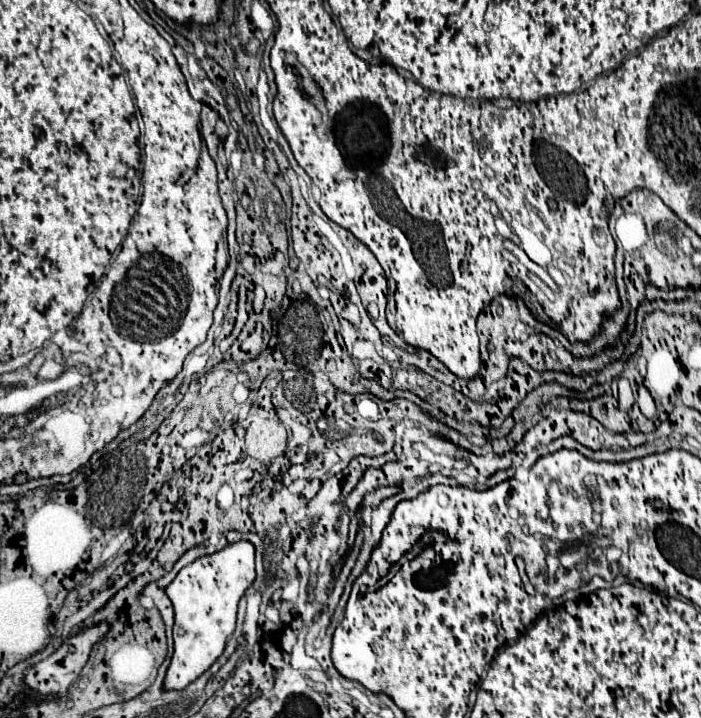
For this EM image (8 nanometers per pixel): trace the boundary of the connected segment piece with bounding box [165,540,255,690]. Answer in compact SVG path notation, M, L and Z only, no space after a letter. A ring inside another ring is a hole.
M235 542L229 544L227 548L197 558L189 566L185 566L177 578L167 586L167 596L173 602L175 608L175 626L173 626L173 640L175 640L175 654L171 658L171 666L167 670L165 678L165 690L183 690L189 682L197 680L225 650L227 638L235 630L235 616L237 616L237 604L245 590L253 584L255 580L255 550L251 542Z

